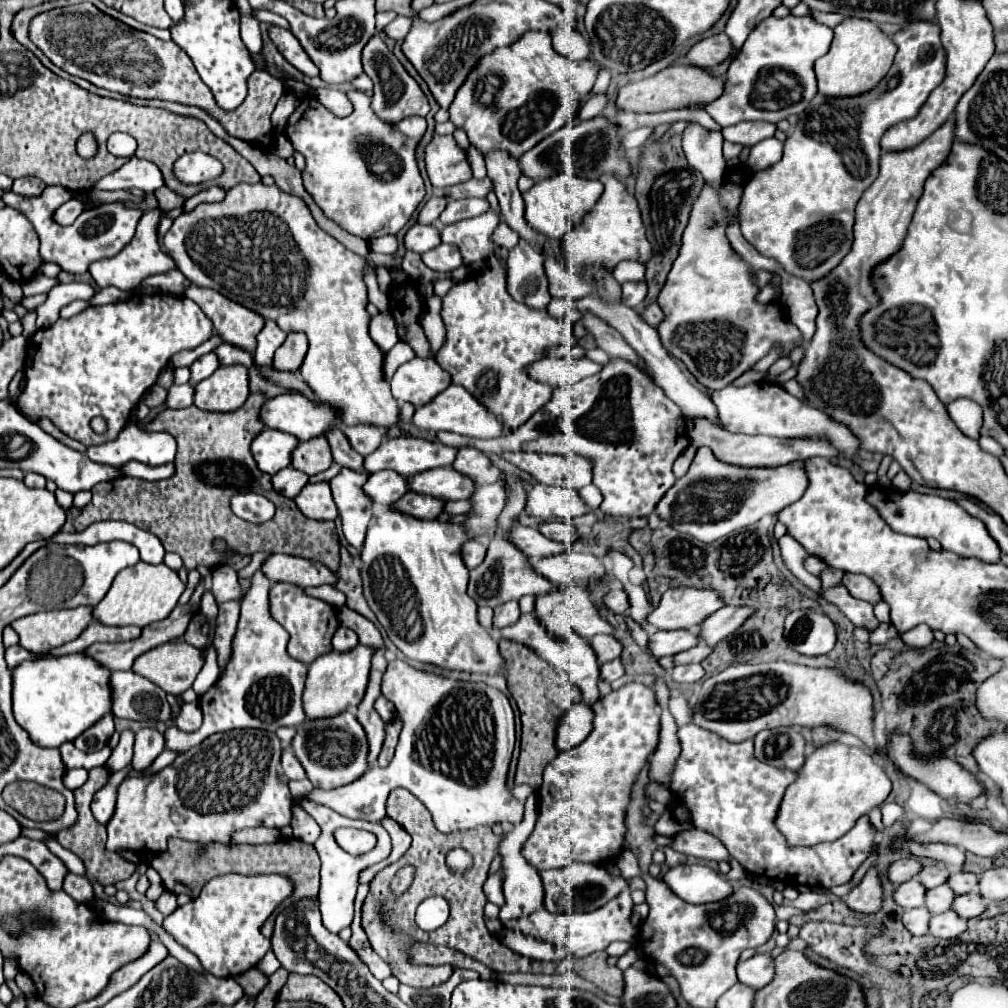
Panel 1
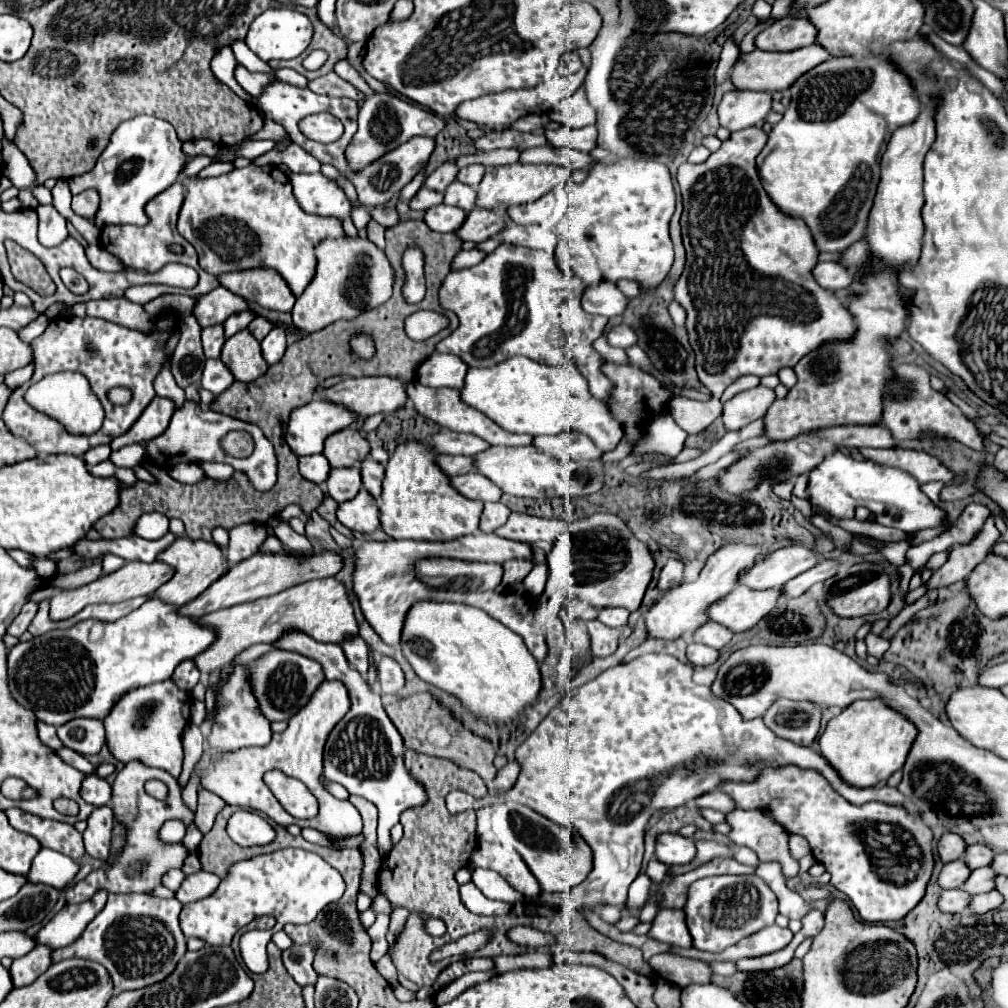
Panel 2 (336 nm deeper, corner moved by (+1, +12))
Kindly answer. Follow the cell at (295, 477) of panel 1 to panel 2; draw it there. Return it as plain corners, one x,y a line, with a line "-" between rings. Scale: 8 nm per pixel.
313,454
313,456
301,456
299,458
299,472
303,478
315,484
323,484
329,476
329,462
323,454

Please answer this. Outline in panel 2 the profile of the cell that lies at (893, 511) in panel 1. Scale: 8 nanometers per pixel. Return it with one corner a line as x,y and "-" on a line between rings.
839,452
831,454
811,470
811,480
809,480
809,496
811,496
811,506
827,512
831,520
849,520
855,514
855,506
867,506
875,516
877,522
883,526
899,528
907,534
925,530
925,528
939,528
945,524
945,512
933,504
921,490
919,484
913,476
897,470
897,468
887,468
879,466
871,460
853,460
849,454

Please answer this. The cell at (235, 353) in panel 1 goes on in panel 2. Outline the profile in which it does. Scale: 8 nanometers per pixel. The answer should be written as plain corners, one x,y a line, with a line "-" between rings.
261,316
261,318
255,318
255,320
247,326
247,330
249,330
249,332
253,334
253,338
259,340
259,342
269,334
271,328
273,328
273,326
269,326
269,320
263,318
263,316

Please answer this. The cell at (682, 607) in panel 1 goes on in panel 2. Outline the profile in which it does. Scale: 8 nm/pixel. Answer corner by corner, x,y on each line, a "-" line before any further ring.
785,546
771,554
761,554
751,568
741,570
737,586
747,586
751,590
781,588
785,582
813,568
817,562
817,552
803,546

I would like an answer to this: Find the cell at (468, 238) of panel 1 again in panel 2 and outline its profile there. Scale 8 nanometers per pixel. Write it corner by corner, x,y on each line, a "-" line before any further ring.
453,182
447,190
445,190
445,204
449,206
457,206
465,212
471,212
475,208
475,200
477,200
477,192
471,186
465,186
461,182

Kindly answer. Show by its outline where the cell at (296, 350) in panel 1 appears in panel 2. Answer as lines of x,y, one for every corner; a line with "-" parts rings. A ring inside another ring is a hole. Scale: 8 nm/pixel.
341,238
341,240
323,240
317,250
317,267
313,282
307,286
307,290
297,298
291,316
293,324
305,332
319,332
325,326
329,326
335,320
353,320
357,318
363,308
357,306
351,298
351,292
357,294
359,302
365,304
365,308
379,306
391,298
391,286
393,286
393,268
385,256
385,252
377,250
375,244
371,244
367,238
-
357,288
363,288
365,294
359,294

